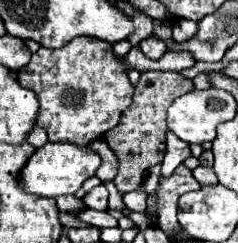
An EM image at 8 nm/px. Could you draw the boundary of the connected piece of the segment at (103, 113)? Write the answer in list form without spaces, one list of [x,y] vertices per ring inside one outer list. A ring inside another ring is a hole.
[[[73,38],[59,50],[39,48],[31,62],[17,72],[19,84],[37,94],[41,102],[41,116],[37,116],[37,126],[45,128],[49,140],[53,142],[73,142],[73,144],[89,144],[101,138],[107,130],[111,130],[121,112],[131,104],[133,86],[127,78],[127,66],[137,68],[139,72],[147,70],[173,70],[179,72],[183,68],[191,68],[197,60],[191,52],[185,50],[167,50],[167,54],[155,62],[149,60],[137,46],[125,56],[125,60],[117,60],[111,44],[95,38]]]

